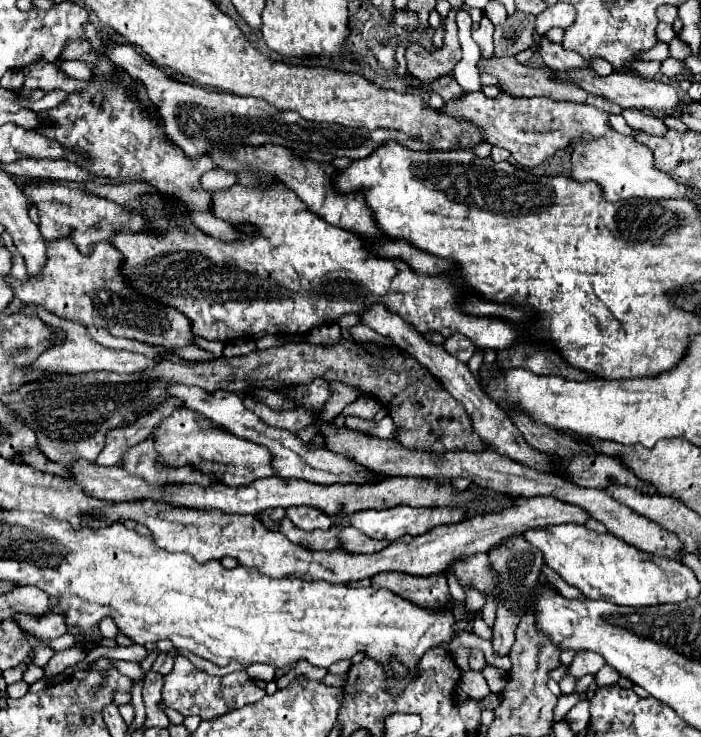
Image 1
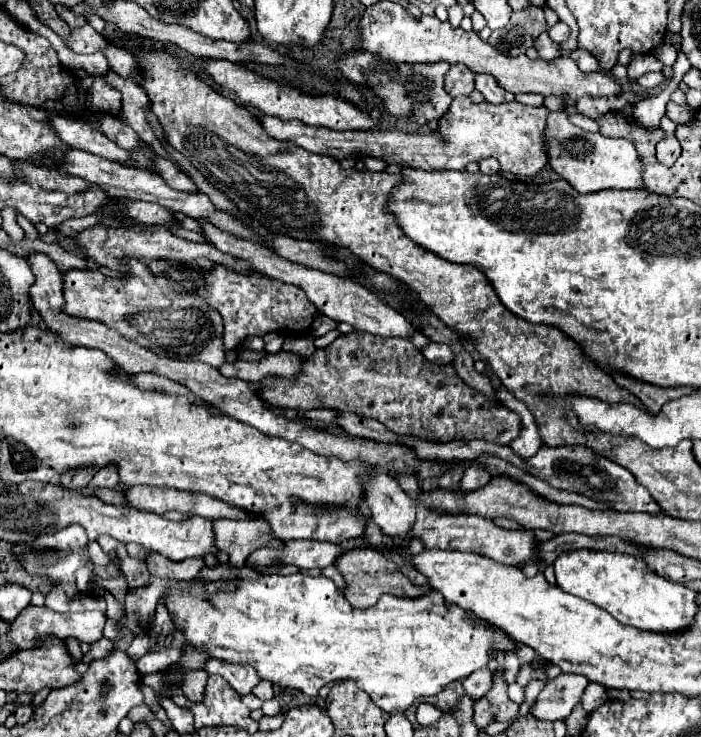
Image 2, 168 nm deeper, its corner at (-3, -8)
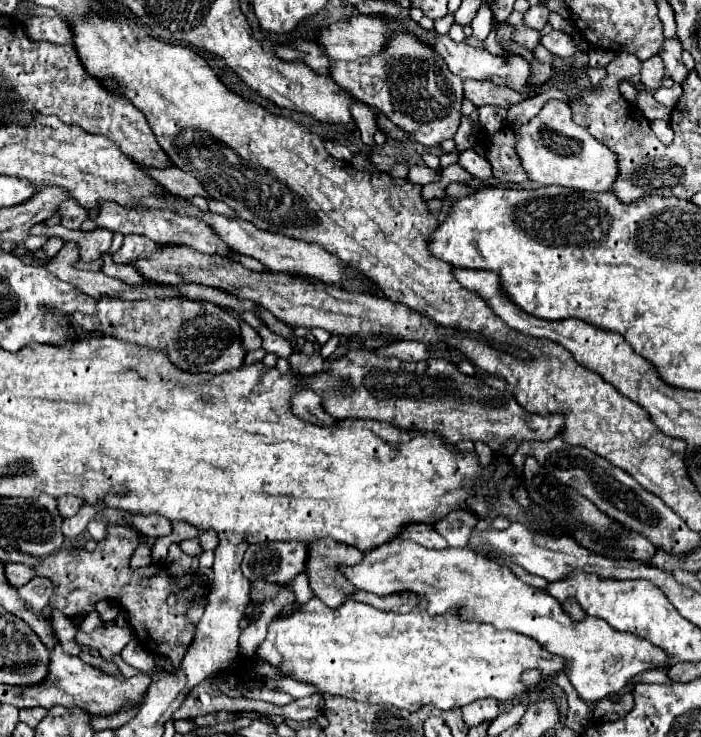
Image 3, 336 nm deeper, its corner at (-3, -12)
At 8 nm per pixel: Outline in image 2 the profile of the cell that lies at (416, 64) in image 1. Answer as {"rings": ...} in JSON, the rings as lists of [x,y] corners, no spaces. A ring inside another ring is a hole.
{"rings":[[[453,64],[447,72],[445,88],[451,96],[469,96],[475,90],[475,74],[467,72],[463,64]]]}

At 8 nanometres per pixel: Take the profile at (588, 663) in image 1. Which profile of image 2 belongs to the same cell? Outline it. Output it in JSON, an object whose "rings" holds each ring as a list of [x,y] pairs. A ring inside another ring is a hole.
{"rings":[[[559,674],[555,680],[549,680],[537,702],[531,706],[529,714],[537,720],[565,720],[571,710],[579,704],[583,690],[587,688],[589,680],[579,674]]]}

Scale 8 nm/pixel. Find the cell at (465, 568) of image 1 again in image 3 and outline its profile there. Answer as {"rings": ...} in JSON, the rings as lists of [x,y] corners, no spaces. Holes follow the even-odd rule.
{"rings":[[[389,540],[381,544],[379,548],[365,554],[363,562],[357,566],[345,566],[341,572],[349,578],[349,582],[365,592],[373,592],[377,596],[387,596],[403,590],[417,592],[421,598],[427,598],[429,606],[427,612],[431,616],[439,616],[451,608],[459,610],[459,618],[475,620],[475,622],[489,622],[497,630],[515,630],[523,636],[533,638],[539,642],[547,652],[561,656],[565,662],[565,674],[571,680],[573,688],[577,690],[579,698],[585,702],[599,702],[607,696],[623,692],[623,688],[633,680],[635,676],[661,668],[667,664],[667,654],[661,648],[655,648],[655,644],[643,640],[641,636],[631,636],[625,632],[615,632],[605,620],[599,620],[597,616],[585,616],[583,620],[571,620],[559,600],[555,600],[551,594],[547,594],[541,588],[523,584],[505,564],[499,564],[493,558],[479,556],[475,550],[469,548],[443,548],[443,550],[429,550],[423,548],[411,540]]]}

